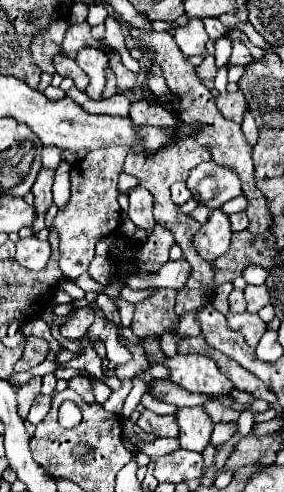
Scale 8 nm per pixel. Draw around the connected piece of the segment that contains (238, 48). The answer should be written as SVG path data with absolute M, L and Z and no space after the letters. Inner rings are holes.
M235 40L233 42L233 54L231 54L231 64L233 66L237 66L237 64L241 64L241 66L245 66L245 64L249 64L253 60L253 56L251 56L251 52L247 50L247 46L241 42L241 40Z

